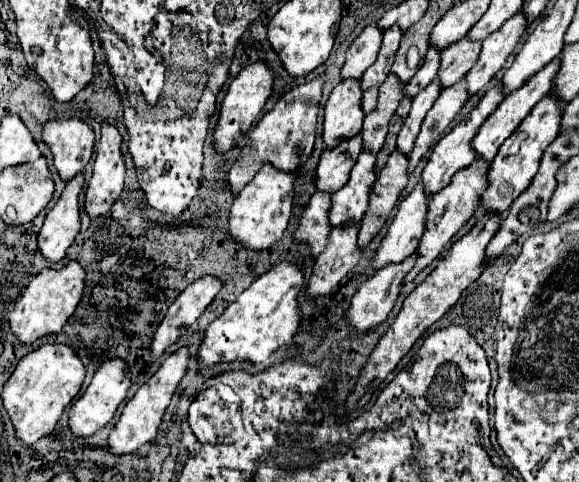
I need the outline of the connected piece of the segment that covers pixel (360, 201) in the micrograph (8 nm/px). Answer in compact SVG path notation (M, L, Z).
M362 152L356 166L352 168L350 180L344 188L340 188L332 196L332 206L328 212L330 226L346 226L346 224L358 224L368 208L368 196L370 188L376 180L374 172L376 156L372 152Z

